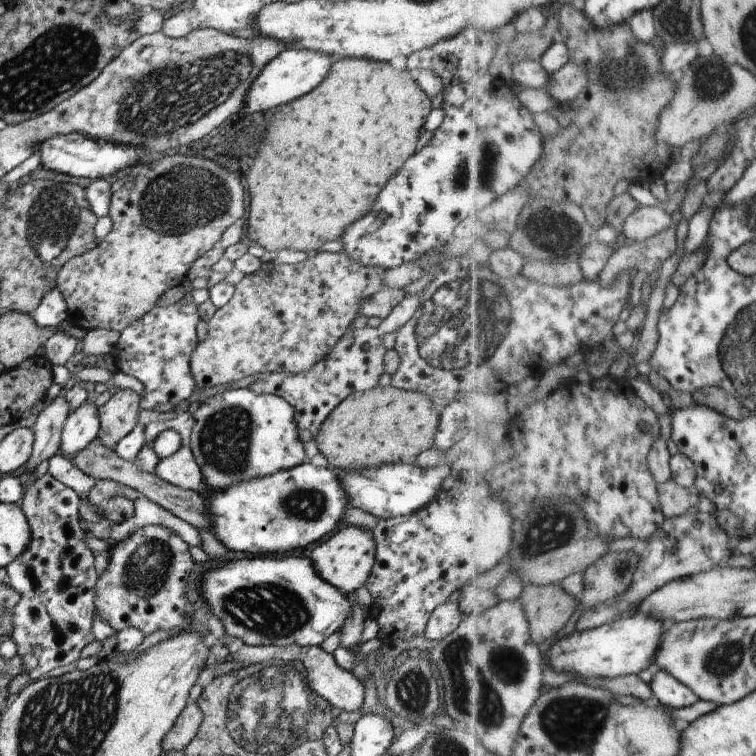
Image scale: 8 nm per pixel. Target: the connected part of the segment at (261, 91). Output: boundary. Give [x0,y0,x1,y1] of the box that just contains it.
[246,48,332,114]

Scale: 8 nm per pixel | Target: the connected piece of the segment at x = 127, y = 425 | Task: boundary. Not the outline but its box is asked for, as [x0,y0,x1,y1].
[97,389,140,450]

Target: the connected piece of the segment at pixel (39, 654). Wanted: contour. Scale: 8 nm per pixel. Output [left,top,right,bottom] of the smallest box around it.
[6,473,99,680]

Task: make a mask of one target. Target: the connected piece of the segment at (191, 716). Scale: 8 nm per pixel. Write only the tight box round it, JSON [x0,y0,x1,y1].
[162,702,203,754]

